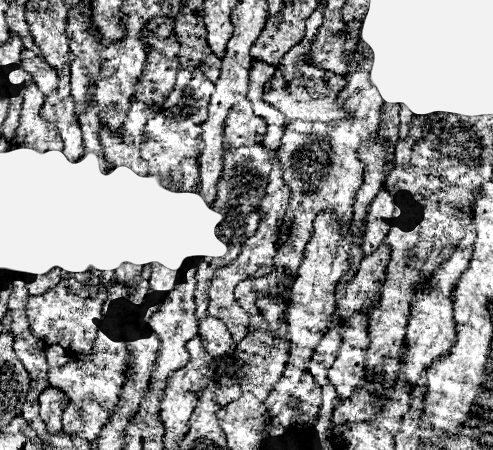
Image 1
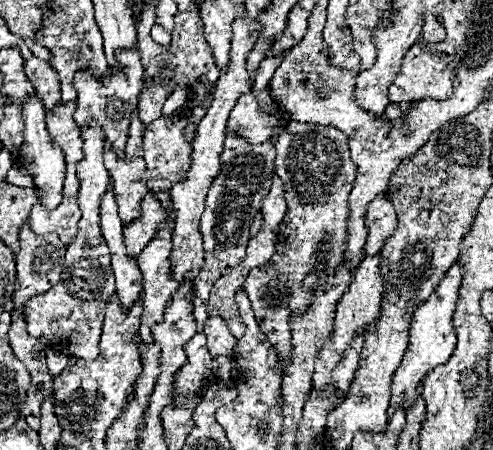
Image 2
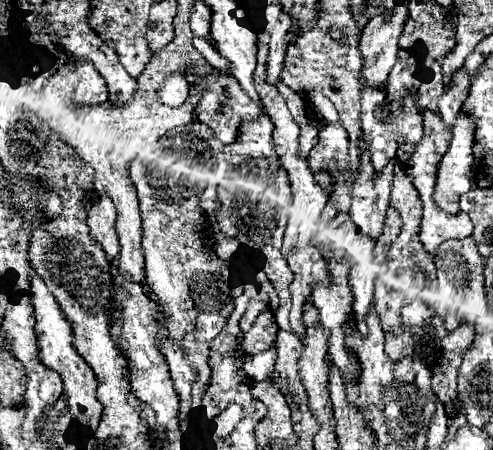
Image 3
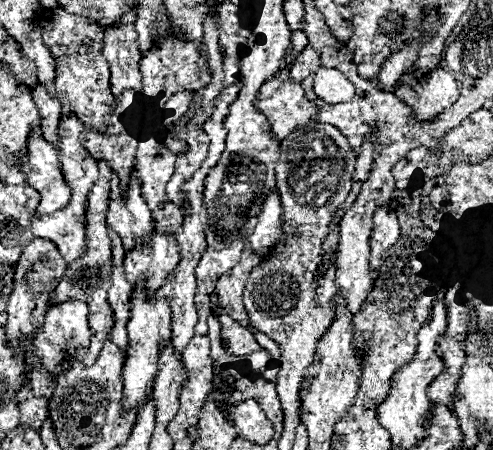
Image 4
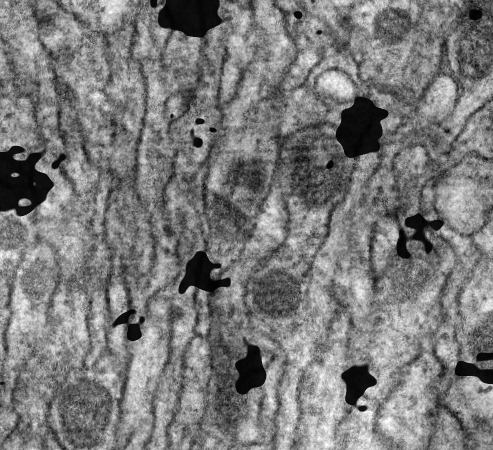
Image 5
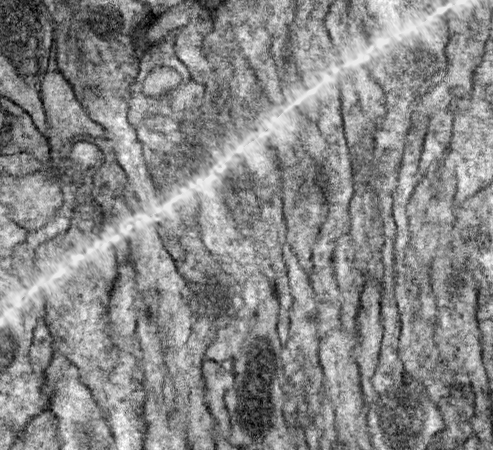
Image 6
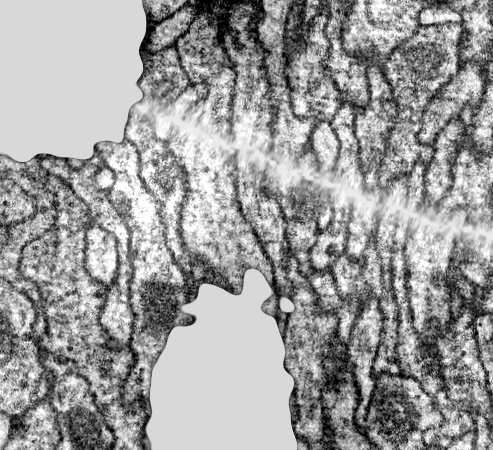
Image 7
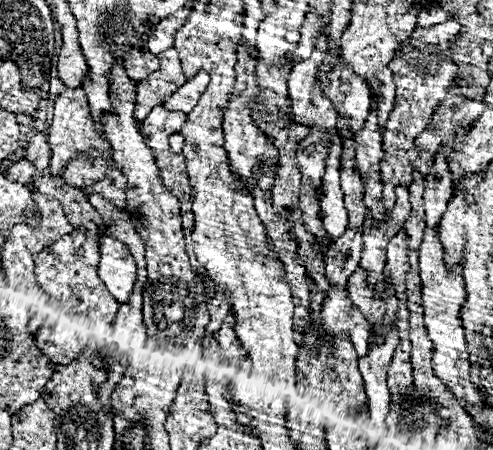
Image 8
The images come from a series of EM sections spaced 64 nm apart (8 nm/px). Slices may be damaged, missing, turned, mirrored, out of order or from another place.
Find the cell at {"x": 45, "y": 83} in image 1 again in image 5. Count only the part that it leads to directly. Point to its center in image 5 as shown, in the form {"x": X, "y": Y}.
{"x": 47, "y": 115}

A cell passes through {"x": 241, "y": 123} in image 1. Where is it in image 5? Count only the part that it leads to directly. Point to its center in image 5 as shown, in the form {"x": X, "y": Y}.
{"x": 297, "y": 109}

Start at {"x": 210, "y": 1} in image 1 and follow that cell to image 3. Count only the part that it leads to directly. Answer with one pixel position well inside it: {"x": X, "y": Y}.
{"x": 273, "y": 20}

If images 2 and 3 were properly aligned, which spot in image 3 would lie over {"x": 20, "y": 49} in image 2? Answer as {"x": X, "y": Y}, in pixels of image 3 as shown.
{"x": 479, "y": 52}

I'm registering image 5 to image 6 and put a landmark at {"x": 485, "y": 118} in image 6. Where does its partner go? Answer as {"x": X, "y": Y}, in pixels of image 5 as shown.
{"x": 2, "y": 114}

